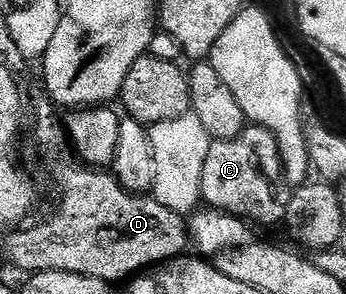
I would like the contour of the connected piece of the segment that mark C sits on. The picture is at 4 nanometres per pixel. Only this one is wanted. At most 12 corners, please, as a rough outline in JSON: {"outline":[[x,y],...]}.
{"outline":[[268,128],[211,141],[201,201],[243,220],[281,219],[262,166],[281,165]]}

